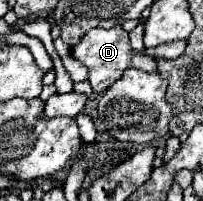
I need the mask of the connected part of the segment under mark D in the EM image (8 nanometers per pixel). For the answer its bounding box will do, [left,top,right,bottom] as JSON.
[71,26,157,92]

